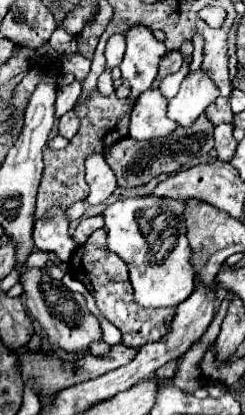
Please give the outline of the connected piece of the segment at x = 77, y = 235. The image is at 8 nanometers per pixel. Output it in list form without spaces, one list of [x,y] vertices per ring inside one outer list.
[[[93,216],[93,218],[87,218],[87,220],[81,220],[79,226],[75,228],[73,232],[73,240],[83,244],[95,230],[103,228],[103,216]]]

